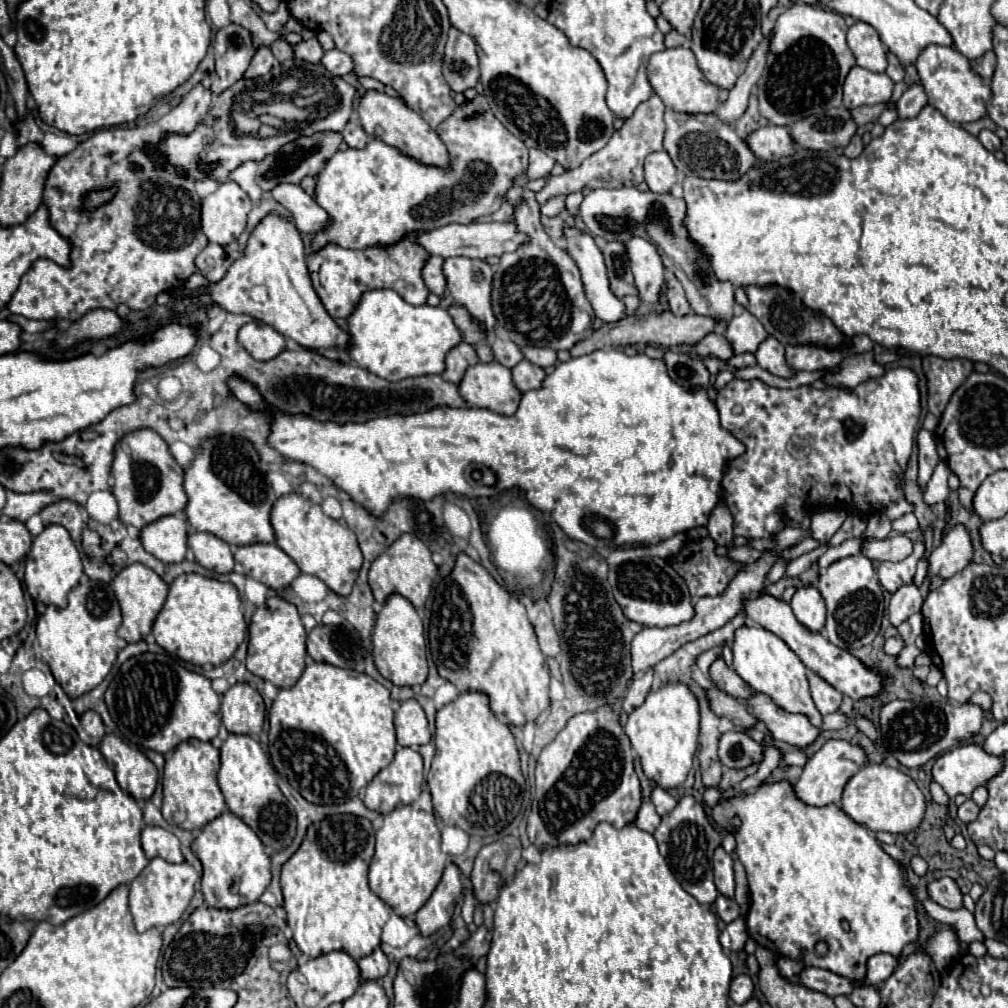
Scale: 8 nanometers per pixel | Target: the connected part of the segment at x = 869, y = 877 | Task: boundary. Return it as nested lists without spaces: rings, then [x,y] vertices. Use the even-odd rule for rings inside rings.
[[[776,781],[776,783],[762,783],[758,785],[756,793],[746,793],[746,795],[738,795],[738,797],[730,797],[730,799],[720,799],[714,807],[712,807],[712,813],[710,813],[712,821],[716,827],[732,833],[736,837],[736,851],[738,851],[738,859],[742,861],[742,865],[748,869],[748,889],[750,889],[750,905],[748,905],[748,913],[746,913],[746,927],[748,927],[748,935],[762,947],[778,953],[778,955],[784,955],[784,957],[802,957],[806,967],[824,967],[824,969],[830,969],[842,977],[862,977],[864,969],[866,969],[866,961],[868,957],[876,955],[876,953],[902,953],[902,949],[916,941],[918,937],[918,913],[916,913],[916,899],[910,891],[910,887],[904,883],[904,877],[902,877],[902,871],[904,867],[894,861],[888,853],[882,851],[882,847],[878,845],[876,837],[872,835],[872,831],[868,831],[864,825],[856,823],[852,817],[848,817],[842,807],[830,803],[826,807],[812,807],[804,801],[800,801],[794,793],[794,787],[790,785],[790,781]],[[732,817],[738,817],[740,819],[740,827],[734,829],[732,827]],[[846,919],[850,923],[850,931],[844,931],[840,921]],[[824,939],[828,945],[830,945],[830,951],[826,957],[818,957],[814,953],[814,945]]]

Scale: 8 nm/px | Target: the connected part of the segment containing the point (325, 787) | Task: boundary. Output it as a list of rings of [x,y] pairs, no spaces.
[[[326,663],[308,665],[294,687],[278,691],[276,701],[267,712],[272,765],[310,803],[338,805],[360,795],[372,777],[394,759],[396,733],[390,705],[390,691],[364,673]]]

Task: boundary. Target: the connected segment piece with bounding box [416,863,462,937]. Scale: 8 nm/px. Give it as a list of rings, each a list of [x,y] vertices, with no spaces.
[[[450,863],[444,869],[442,881],[438,883],[432,897],[426,901],[426,905],[416,913],[416,925],[420,929],[422,937],[432,935],[440,927],[450,923],[450,917],[454,913],[456,901],[462,897],[462,877],[454,863]]]

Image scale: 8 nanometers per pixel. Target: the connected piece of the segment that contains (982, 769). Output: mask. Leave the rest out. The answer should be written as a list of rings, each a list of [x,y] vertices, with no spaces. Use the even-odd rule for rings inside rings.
[[[980,745],[956,747],[934,761],[932,777],[950,799],[958,793],[970,797],[978,785],[986,785],[1002,769],[1002,757],[990,757]]]

